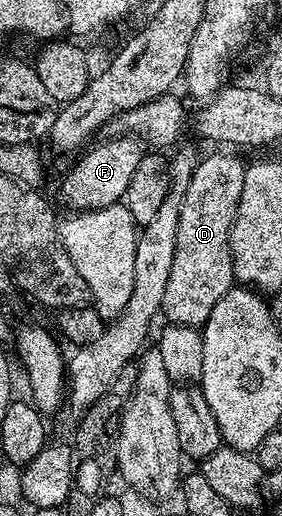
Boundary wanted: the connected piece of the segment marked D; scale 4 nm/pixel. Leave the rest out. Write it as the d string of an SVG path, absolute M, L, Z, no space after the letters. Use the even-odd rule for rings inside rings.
M215 150L212 156L204 155L200 159L198 166L193 170L193 178L189 182L189 190L185 190L185 198L181 202L181 218L177 218L177 250L173 250L173 267L169 269L169 283L165 286L165 298L163 299L162 315L166 317L170 323L180 324L181 326L189 326L190 328L202 329L203 323L209 318L209 314L213 314L213 306L217 306L217 302L221 302L221 298L225 298L225 294L236 283L233 274L233 262L231 261L231 227L235 221L235 211L237 210L237 202L241 198L241 186L245 182L245 174L247 173L244 161L239 161L237 157L230 156L230 151Z

